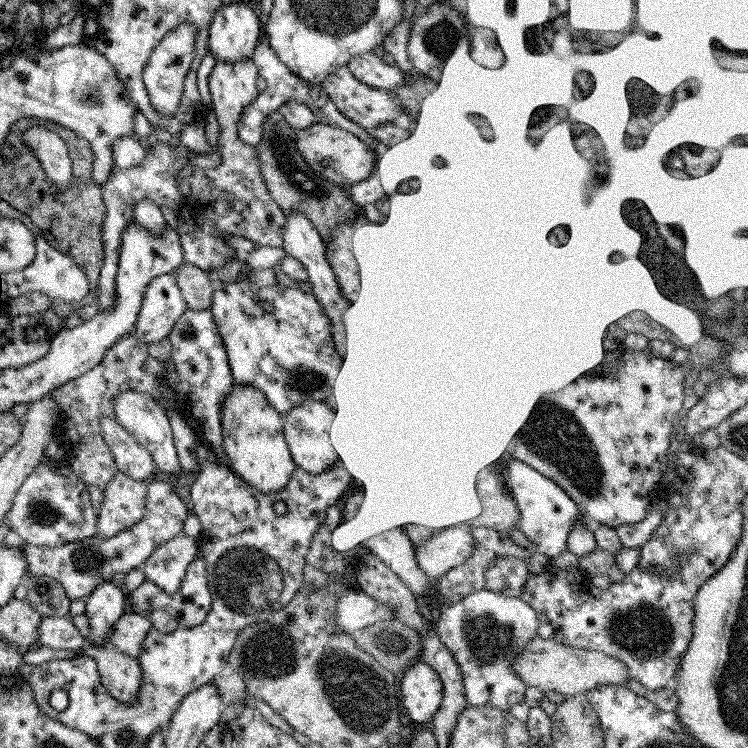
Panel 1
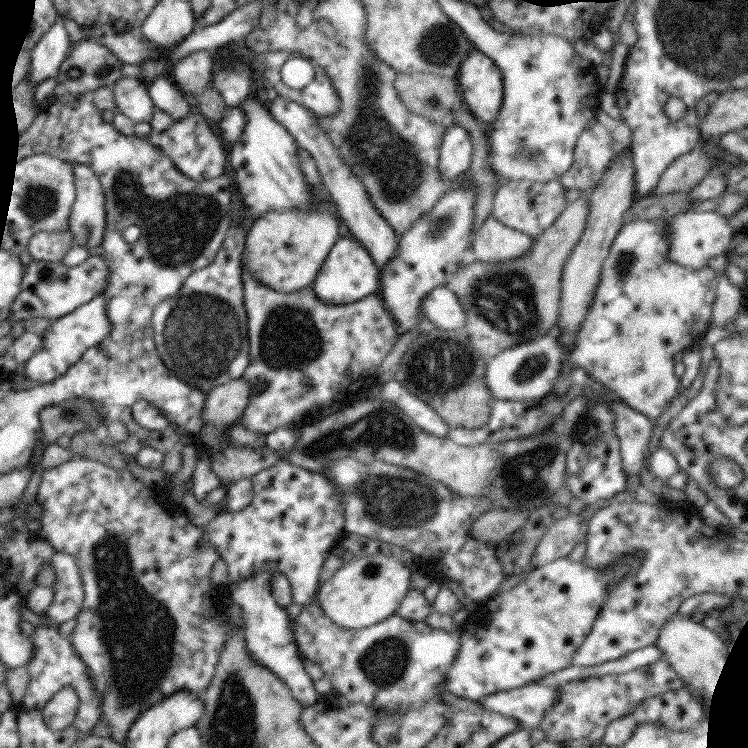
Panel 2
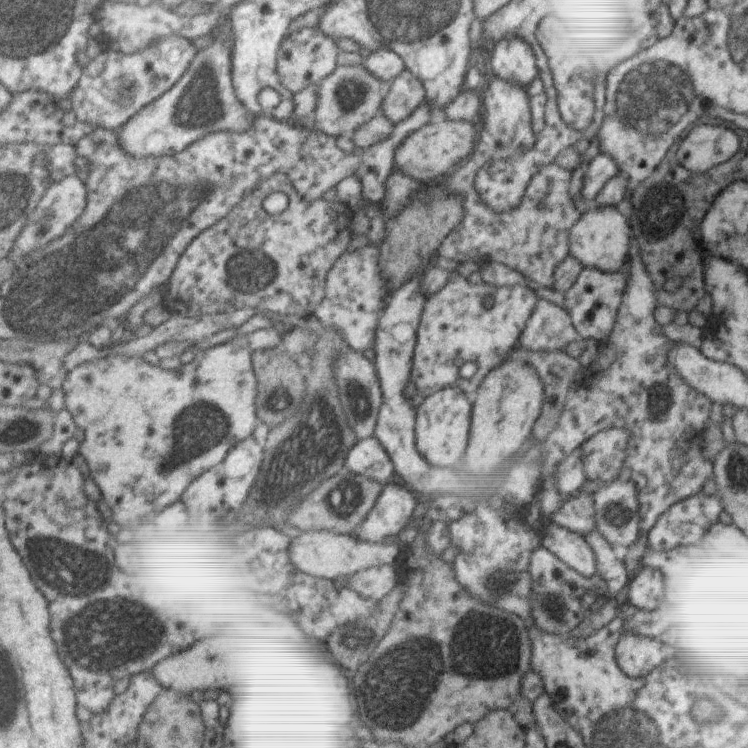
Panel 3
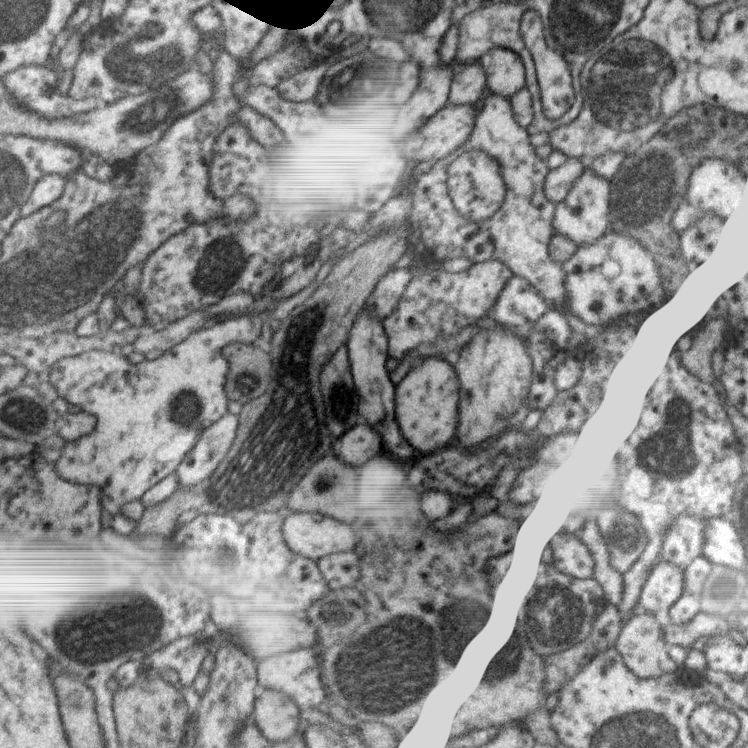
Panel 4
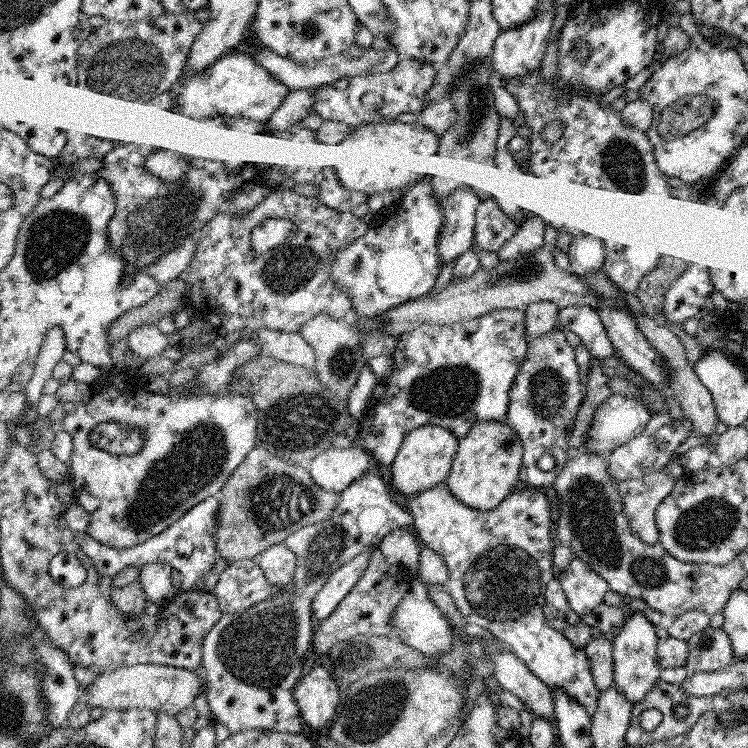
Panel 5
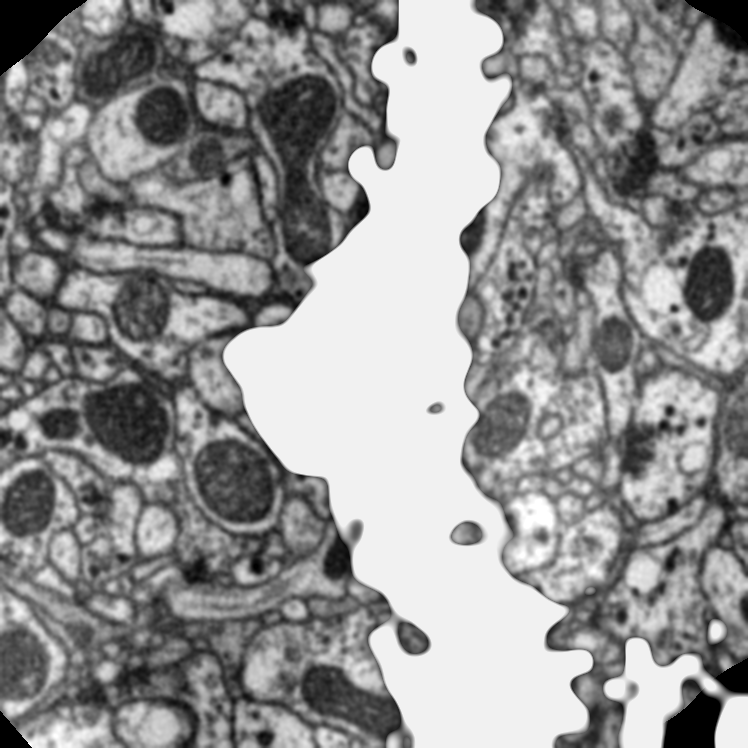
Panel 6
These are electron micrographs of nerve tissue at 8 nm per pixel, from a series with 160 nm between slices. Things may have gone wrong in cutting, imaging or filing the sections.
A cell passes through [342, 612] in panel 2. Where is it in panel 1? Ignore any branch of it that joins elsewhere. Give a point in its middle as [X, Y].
[337, 156]

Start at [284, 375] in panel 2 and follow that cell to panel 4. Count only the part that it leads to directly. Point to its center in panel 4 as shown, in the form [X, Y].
[437, 303]

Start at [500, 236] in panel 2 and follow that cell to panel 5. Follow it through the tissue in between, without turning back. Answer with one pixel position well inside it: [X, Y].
[280, 565]

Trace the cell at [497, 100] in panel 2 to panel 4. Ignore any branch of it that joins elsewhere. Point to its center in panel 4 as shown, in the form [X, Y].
[297, 673]

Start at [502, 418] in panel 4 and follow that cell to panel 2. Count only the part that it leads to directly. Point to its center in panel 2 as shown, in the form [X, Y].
[283, 248]

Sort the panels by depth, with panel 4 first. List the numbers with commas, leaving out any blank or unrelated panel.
4, 3, 1, 5, 6, 2

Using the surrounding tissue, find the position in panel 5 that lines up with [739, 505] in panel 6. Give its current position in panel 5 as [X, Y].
[186, 21]

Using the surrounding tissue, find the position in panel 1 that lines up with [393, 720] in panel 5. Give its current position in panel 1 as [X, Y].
[353, 714]

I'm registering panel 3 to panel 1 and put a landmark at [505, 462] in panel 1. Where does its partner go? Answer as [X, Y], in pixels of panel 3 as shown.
[242, 462]

